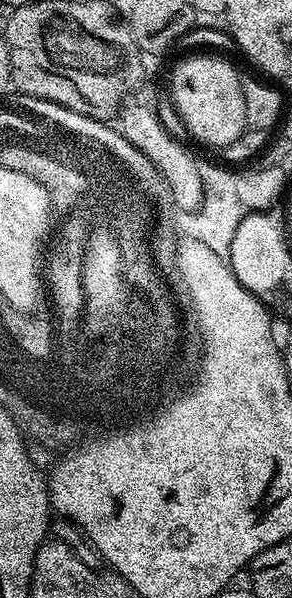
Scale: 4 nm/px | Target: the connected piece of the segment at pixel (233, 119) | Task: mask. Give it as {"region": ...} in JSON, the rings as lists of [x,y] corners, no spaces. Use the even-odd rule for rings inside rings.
{"region":[[[195,54],[182,57],[182,62],[173,70],[169,90],[173,93],[171,106],[177,109],[185,130],[197,142],[205,146],[232,147],[246,133],[243,112],[242,75],[230,59],[212,54]]]}

